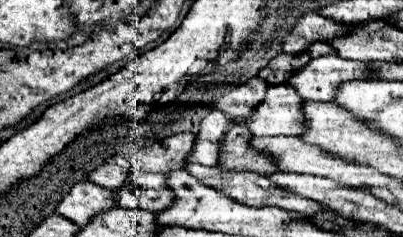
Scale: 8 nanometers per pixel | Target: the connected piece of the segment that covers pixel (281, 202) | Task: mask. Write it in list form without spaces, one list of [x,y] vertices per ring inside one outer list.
[[[229,171],[229,177],[221,179],[221,177],[213,177],[209,181],[205,181],[209,185],[213,185],[215,189],[221,189],[223,193],[231,195],[235,201],[241,201],[245,205],[279,205],[281,209],[287,211],[299,211],[307,217],[319,213],[319,211],[327,211],[323,209],[323,205],[299,197],[295,193],[287,193],[285,189],[279,189],[279,185],[271,183],[269,177],[253,173],[253,171]]]

